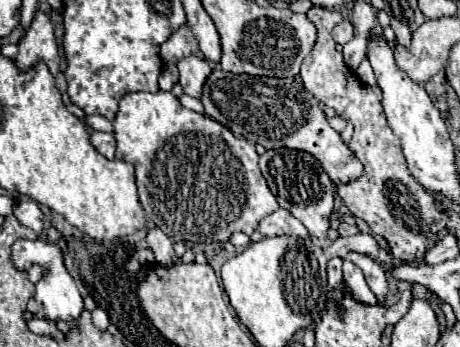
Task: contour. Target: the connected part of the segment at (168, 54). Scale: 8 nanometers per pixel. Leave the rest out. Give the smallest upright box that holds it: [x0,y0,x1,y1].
[161,25,199,63]

